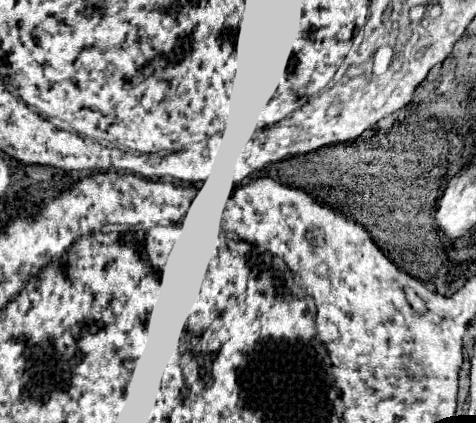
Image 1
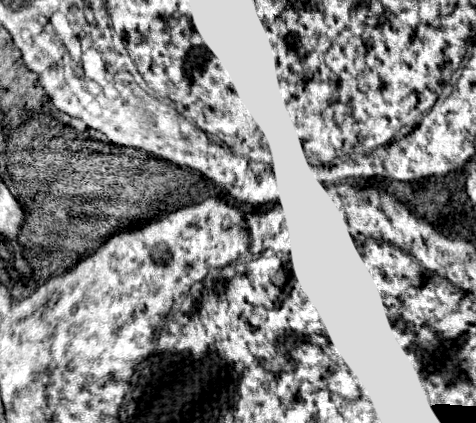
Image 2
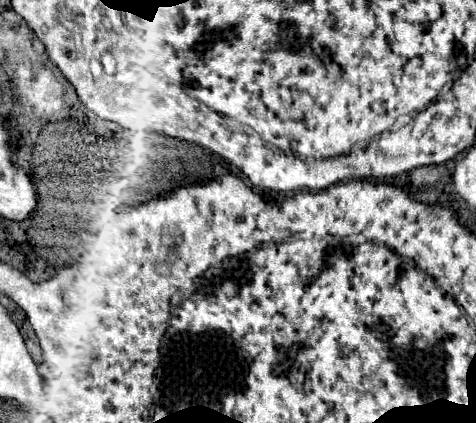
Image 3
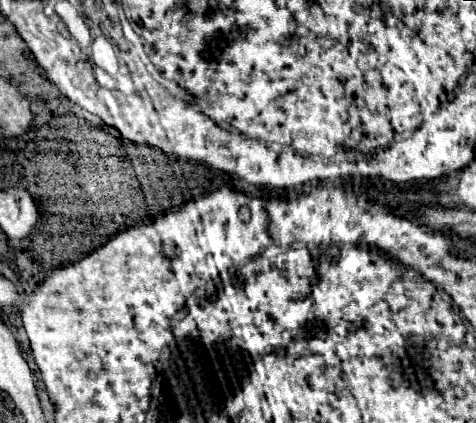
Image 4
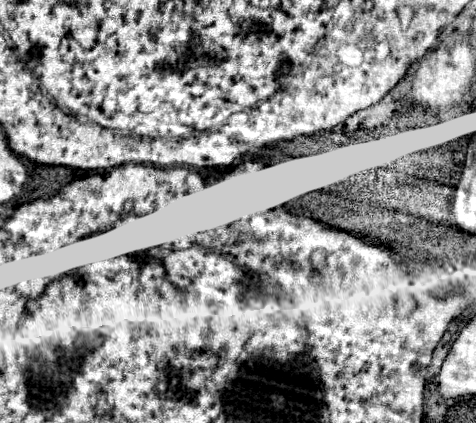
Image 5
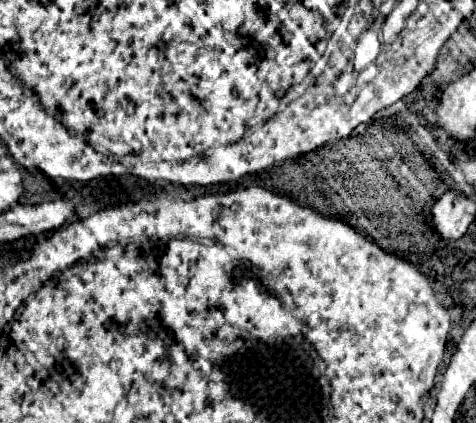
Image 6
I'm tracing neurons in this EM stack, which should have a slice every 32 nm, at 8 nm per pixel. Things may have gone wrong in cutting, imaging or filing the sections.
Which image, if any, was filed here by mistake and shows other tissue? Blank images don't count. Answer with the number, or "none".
none

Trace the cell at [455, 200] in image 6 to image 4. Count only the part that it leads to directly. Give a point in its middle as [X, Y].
[13, 208]

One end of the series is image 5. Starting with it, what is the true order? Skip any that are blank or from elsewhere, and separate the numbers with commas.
5, 3, 1, 2, 4, 6

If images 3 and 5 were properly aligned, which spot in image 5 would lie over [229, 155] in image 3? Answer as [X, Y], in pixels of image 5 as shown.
[253, 145]

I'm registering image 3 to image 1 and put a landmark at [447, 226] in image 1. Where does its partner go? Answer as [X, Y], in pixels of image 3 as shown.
[26, 214]

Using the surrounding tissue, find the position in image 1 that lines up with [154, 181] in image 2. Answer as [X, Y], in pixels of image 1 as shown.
[326, 170]

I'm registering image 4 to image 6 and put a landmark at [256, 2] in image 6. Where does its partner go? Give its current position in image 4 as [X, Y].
[217, 1]

